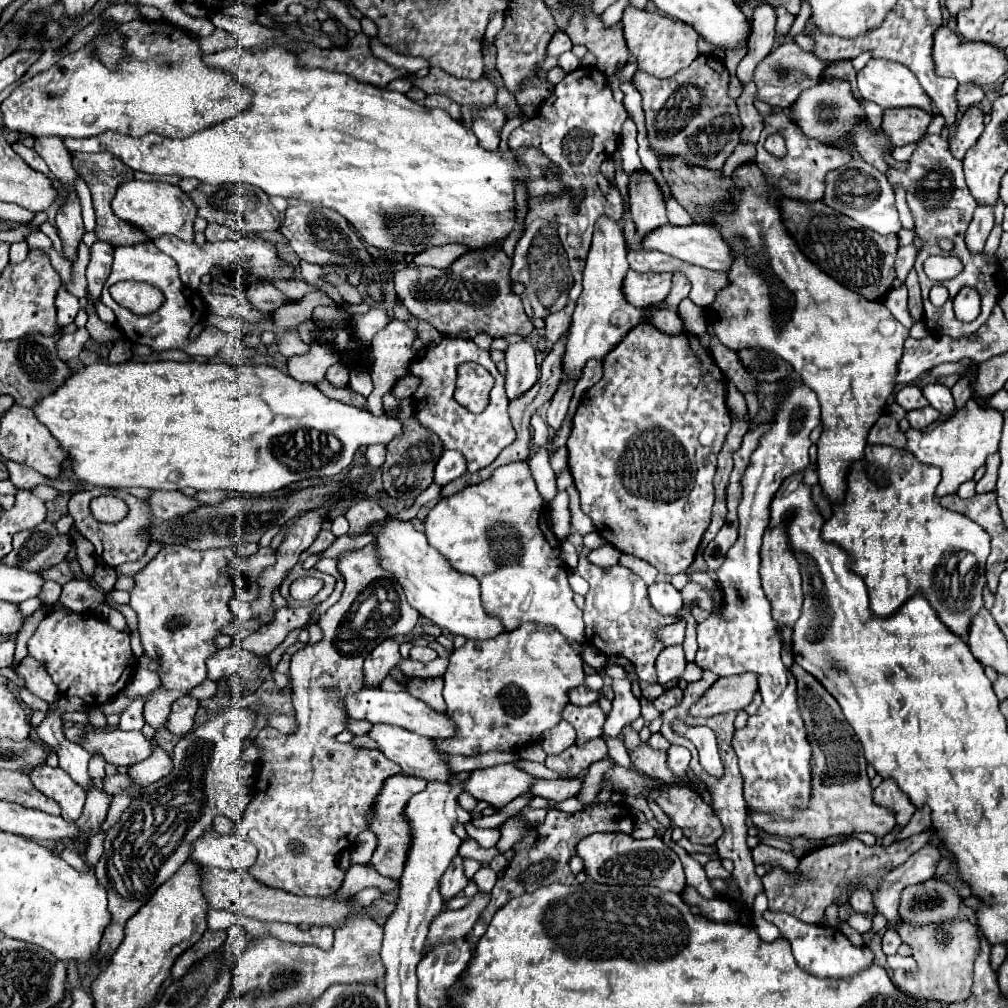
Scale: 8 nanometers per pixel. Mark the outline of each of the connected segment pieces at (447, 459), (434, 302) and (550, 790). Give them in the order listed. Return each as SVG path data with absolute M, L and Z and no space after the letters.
M445 450L439 464L435 466L435 482L445 486L451 480L463 476L465 472L467 472L467 466L465 466L463 454L457 450Z
M501 250L465 252L449 268L439 270L433 266L407 266L395 272L397 298L407 310L427 320L445 338L473 340L477 334L489 334L491 338L505 338L509 334L529 336L533 322L527 318L521 298L511 294L509 280L511 258Z
M537 780L533 786L533 794L545 800L563 802L567 798L577 798L583 788L581 780Z

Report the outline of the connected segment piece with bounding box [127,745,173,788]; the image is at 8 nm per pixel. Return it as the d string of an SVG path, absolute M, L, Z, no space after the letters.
M155 745L152 755L139 764L129 766L127 774L129 774L129 782L135 784L135 788L139 788L139 786L149 786L159 778L167 776L172 768L170 755L161 746Z

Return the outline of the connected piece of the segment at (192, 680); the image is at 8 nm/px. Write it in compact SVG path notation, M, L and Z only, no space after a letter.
M163 546L159 554L133 576L135 586L129 592L129 606L139 616L139 634L145 656L159 662L159 678L161 686L153 690L145 700L145 722L155 730L167 726L167 718L171 712L171 704L189 694L195 686L199 686L207 678L207 670L203 670L203 658L213 654L217 648L213 646L213 638L219 630L233 622L233 614L229 610L229 600L233 598L233 580L227 576L227 562L239 564L245 558L235 556L235 548L211 548L211 550L191 550L187 546Z

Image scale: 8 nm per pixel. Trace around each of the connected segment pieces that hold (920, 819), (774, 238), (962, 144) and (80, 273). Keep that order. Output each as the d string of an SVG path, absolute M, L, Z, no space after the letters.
M923 808L923 810L917 810L915 814L913 814L913 818L911 818L911 822L895 836L895 840L903 840L903 838L909 838L909 836L913 836L913 834L921 834L921 832L925 832L925 830L929 830L931 828L931 810L927 810L927 808Z
M753 162L751 166L739 166L733 172L733 180L737 184L735 198L739 198L739 214L735 214L731 222L709 222L709 226L715 226L715 230L731 242L731 250L735 250L735 266L729 272L731 286L721 290L715 302L707 308L713 320L713 332L719 342L731 350L747 346L775 350L775 354L787 360L801 380L817 392L823 422L821 438L817 442L817 474L827 500L831 504L839 504L845 498L849 468L853 462L863 458L867 434L883 414L889 396L895 392L897 364L909 330L893 318L883 302L869 302L861 294L839 286L839 282L823 274L817 266L811 266L811 262L795 250L795 241L786 231L777 206L779 198L784 197L778 189L767 184L765 176L761 170L755 170Z
M971 106L957 124L953 136L949 136L949 150L957 160L963 160L965 152L977 142L983 132L983 112Z
M83 244L79 246L79 258L77 262L71 266L71 282L65 282L63 288L67 292L71 292L73 296L77 298L83 298L87 294L87 280L85 280L85 268L89 264L89 258L91 258L91 252L89 248Z

